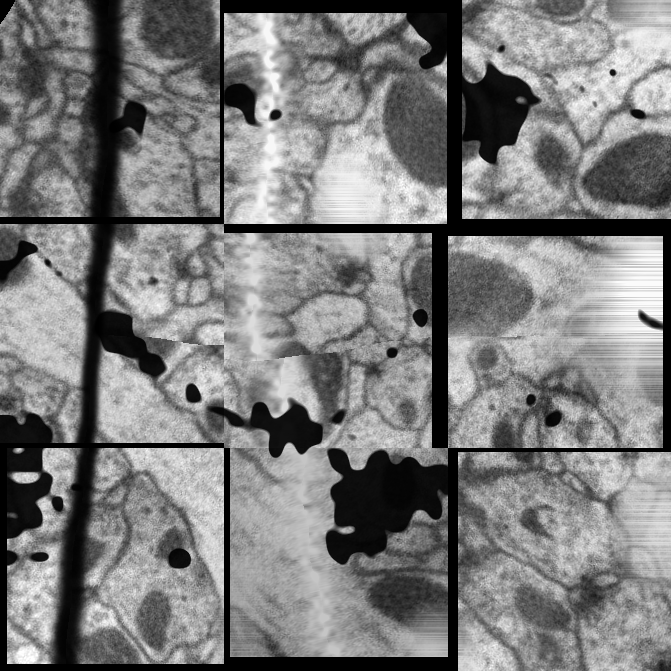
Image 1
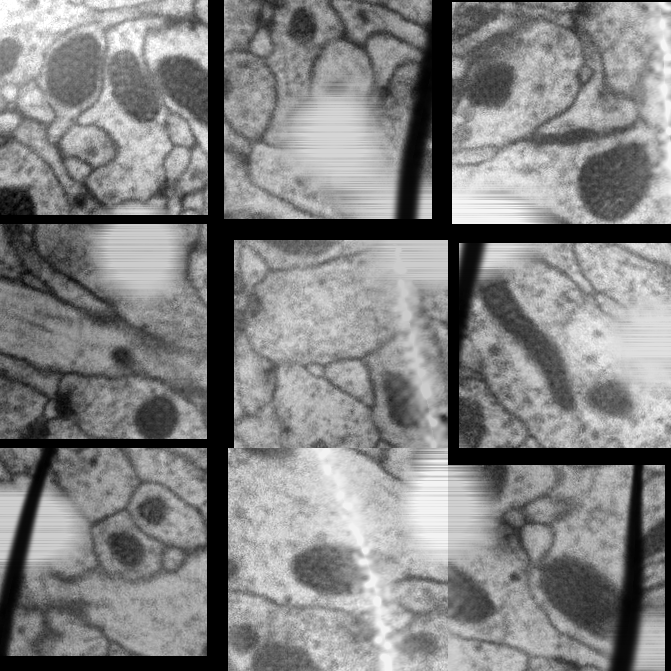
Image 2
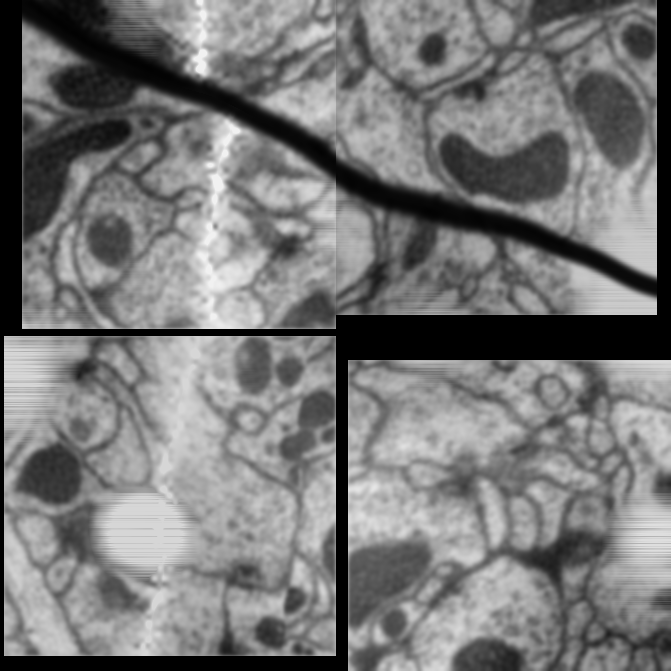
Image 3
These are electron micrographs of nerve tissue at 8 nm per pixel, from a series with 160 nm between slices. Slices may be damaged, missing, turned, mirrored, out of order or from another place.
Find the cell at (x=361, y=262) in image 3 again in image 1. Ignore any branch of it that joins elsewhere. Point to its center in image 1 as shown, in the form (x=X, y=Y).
(x=315, y=364)

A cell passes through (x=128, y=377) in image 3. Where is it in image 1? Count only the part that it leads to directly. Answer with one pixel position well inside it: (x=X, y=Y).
(x=550, y=462)

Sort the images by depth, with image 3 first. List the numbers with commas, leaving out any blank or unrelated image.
3, 2, 1

